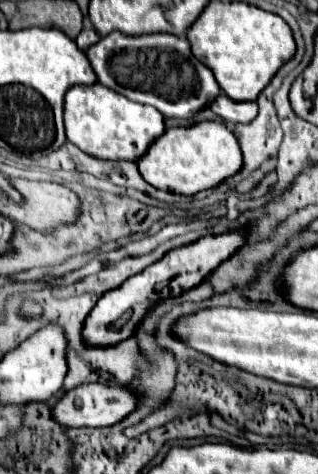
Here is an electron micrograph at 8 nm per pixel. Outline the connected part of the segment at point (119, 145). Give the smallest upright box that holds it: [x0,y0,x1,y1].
[63,83,165,161]

